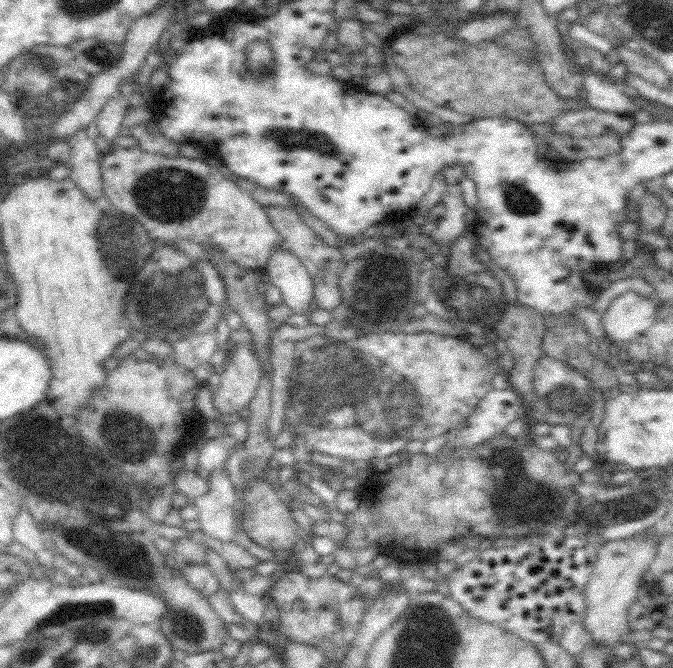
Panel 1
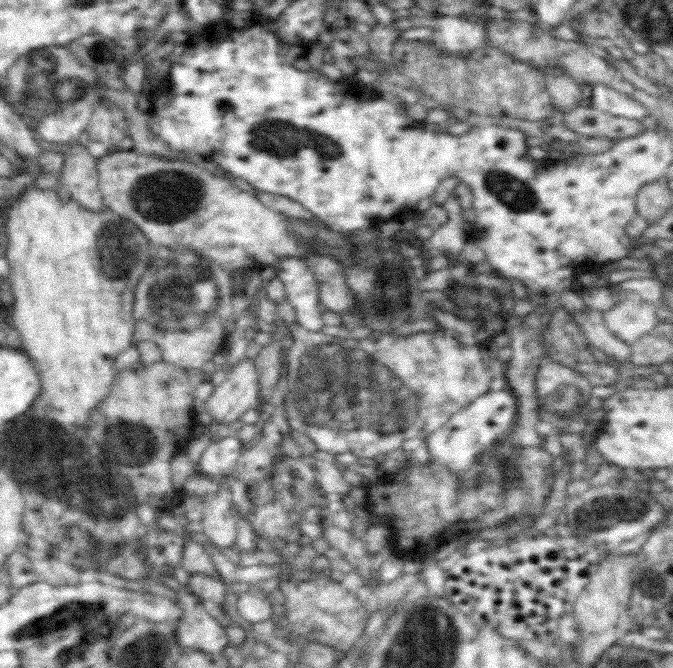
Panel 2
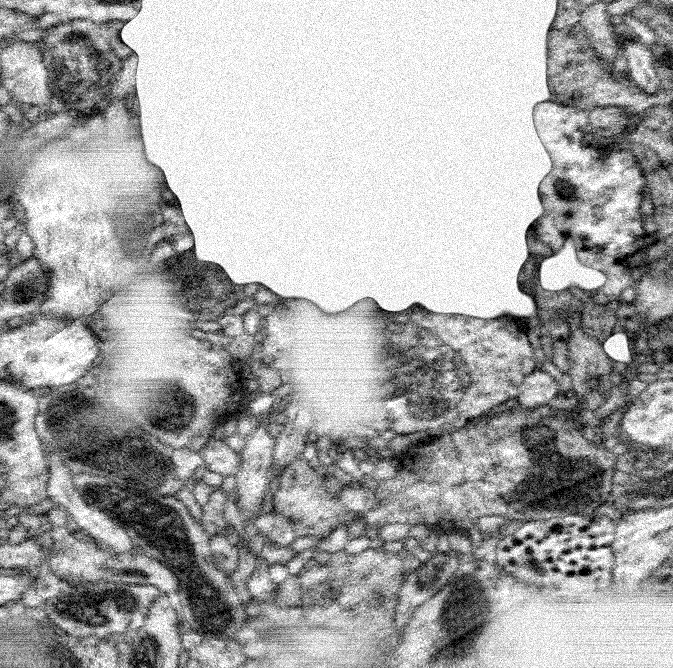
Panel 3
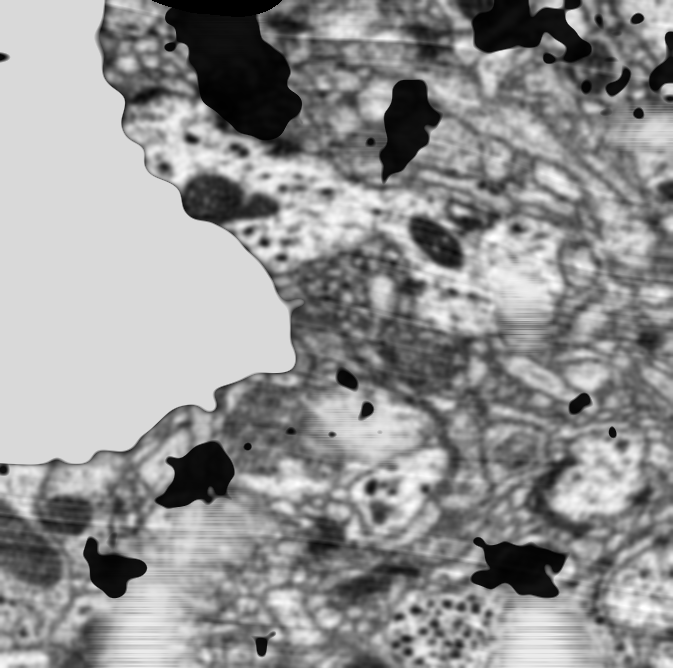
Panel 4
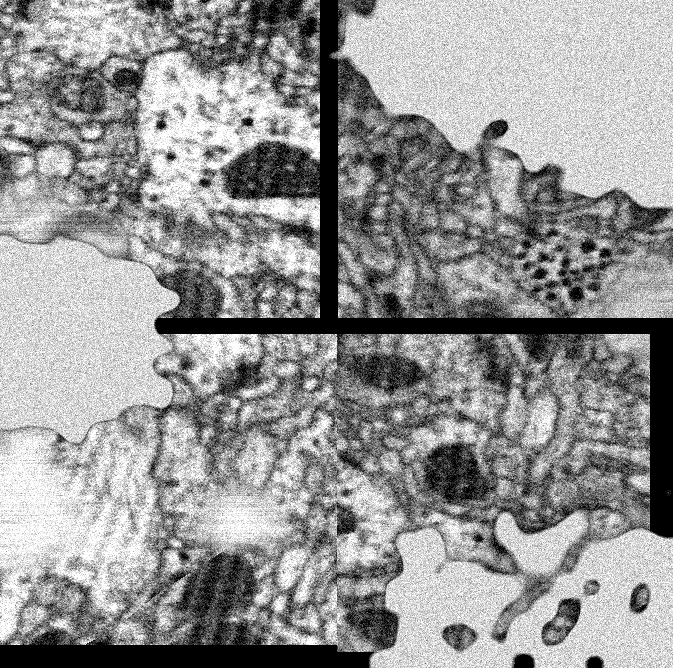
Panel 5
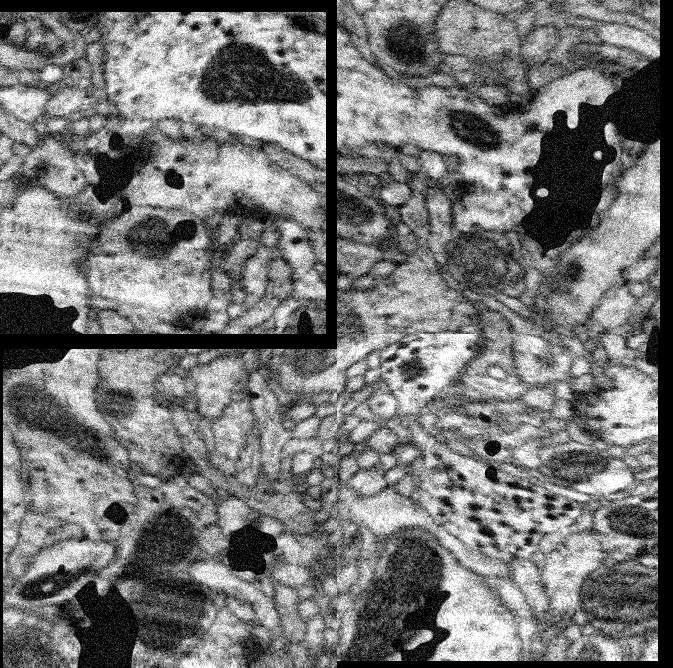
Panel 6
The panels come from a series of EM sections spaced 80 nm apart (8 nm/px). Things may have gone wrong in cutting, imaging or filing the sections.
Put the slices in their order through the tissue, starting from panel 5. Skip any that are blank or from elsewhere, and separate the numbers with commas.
5, 6, 4, 2, 1, 3

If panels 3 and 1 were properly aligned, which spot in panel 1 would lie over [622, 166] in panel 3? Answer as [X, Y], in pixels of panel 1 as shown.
[583, 180]

